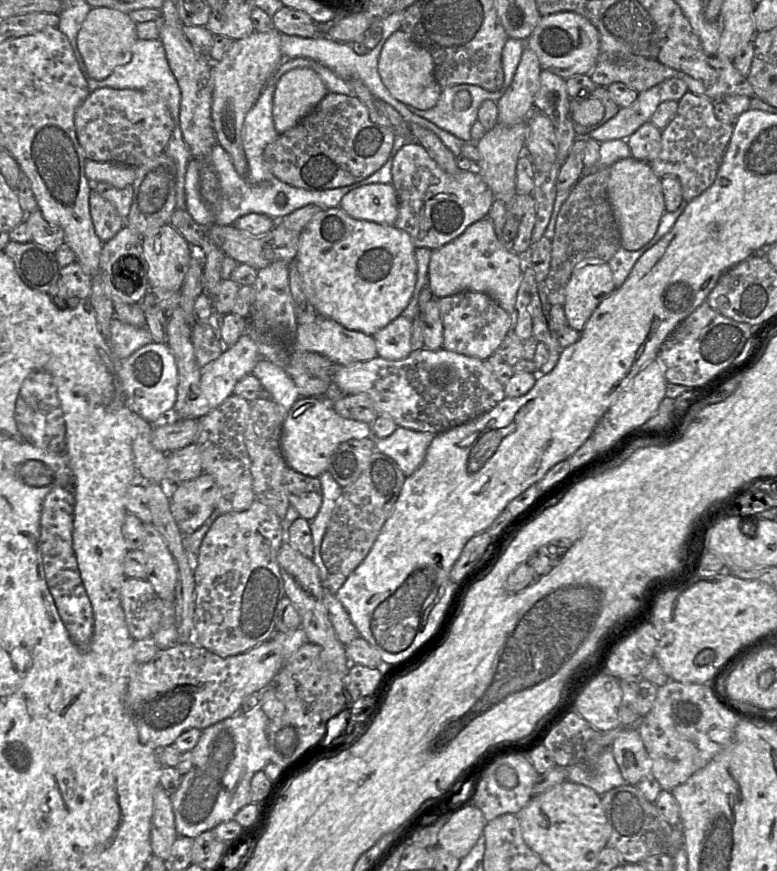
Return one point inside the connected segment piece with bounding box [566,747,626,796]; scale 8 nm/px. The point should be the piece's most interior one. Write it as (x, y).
(605, 775)

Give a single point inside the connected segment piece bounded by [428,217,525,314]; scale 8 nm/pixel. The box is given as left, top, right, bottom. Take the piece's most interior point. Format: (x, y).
(476, 261)

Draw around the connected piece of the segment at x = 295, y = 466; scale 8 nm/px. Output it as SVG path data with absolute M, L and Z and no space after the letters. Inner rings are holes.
M300 396L288 411L280 438L288 467L306 476L320 477L328 470L330 457L340 443L372 437L371 424L341 417L333 410L332 403L322 397Z

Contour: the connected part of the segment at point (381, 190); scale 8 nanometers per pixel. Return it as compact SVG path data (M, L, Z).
M367 184L349 191L337 208L357 220L394 225L398 197L392 184Z

